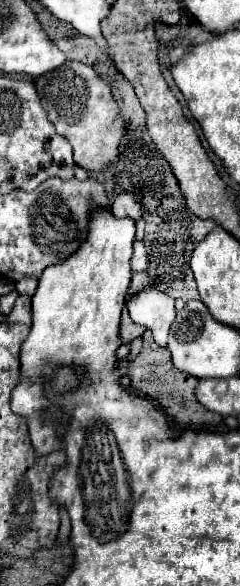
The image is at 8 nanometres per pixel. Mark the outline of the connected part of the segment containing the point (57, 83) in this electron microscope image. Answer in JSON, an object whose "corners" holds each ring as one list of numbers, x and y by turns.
{"corners":[[66,62,64,66,36,78,40,102,48,112,48,120,56,132,66,136,74,148,74,162,86,170,98,172,118,156,118,144,126,130,116,102,112,100,110,86,88,64]]}

